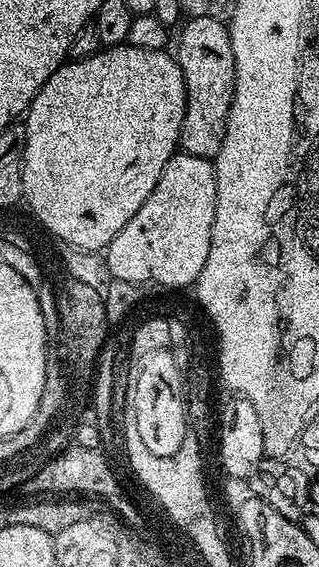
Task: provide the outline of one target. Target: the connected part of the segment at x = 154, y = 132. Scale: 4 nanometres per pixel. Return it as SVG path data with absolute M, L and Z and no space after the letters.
M128 44L119 46L106 46L97 53L86 58L66 61L54 74L39 88L35 100L30 104L23 118L25 127L25 159L21 161L22 176L21 188L24 201L29 201L33 214L52 233L54 239L61 238L69 247L79 251L101 252L109 245L117 233L143 208L143 200L151 196L163 168L178 153L181 140L181 125L185 115L185 81L183 72L179 68L176 57L165 50L148 50L147 48L135 48Z

